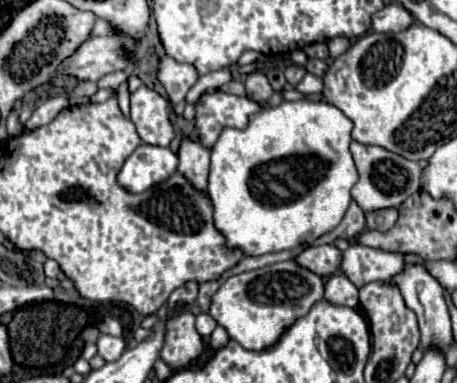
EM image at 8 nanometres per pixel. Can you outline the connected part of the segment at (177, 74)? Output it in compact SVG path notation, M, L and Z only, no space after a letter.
M170 56L160 58L158 68L156 68L156 76L158 76L158 82L166 88L172 108L176 108L178 104L184 102L186 92L198 80L198 72L192 64L180 64Z

